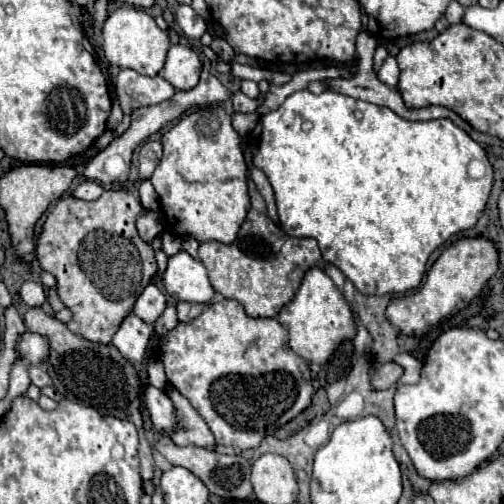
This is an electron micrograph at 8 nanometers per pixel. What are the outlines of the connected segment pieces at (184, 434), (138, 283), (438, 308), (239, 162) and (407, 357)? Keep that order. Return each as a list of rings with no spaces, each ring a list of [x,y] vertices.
[[[167,386],[165,388],[167,396],[171,398],[173,406],[175,406],[175,430],[173,430],[173,442],[177,446],[185,446],[185,444],[197,444],[201,448],[207,450],[215,450],[215,438],[209,430],[209,426],[205,424],[205,420],[191,408],[189,400],[185,396],[181,396],[175,388]]]
[[[105,190],[103,196],[93,202],[77,200],[75,196],[63,196],[49,210],[41,226],[41,234],[35,246],[37,262],[45,272],[51,272],[57,278],[57,294],[61,302],[73,312],[73,320],[67,324],[69,330],[87,338],[89,342],[111,344],[111,338],[121,322],[133,312],[137,296],[157,272],[153,248],[141,240],[135,228],[135,220],[141,210],[141,202],[135,200],[135,196],[127,190]]]
[[[461,238],[453,242],[449,248],[445,248],[443,254],[433,262],[421,288],[417,288],[409,296],[399,296],[389,302],[385,316],[401,334],[421,336],[421,332],[455,316],[473,298],[477,298],[487,280],[497,272],[497,268],[499,268],[499,254],[493,242],[485,238]]]
[[[209,106],[197,110],[181,118],[171,130],[167,130],[161,138],[161,144],[163,144],[163,158],[159,160],[151,176],[151,184],[161,200],[171,230],[181,237],[185,237],[185,234],[195,236],[199,242],[217,240],[223,244],[231,244],[249,210],[247,166],[241,152],[239,134],[231,126],[231,116],[221,106]]]
[[[401,353],[395,360],[403,368],[403,375],[401,376],[401,383],[415,384],[420,379],[420,373],[423,367],[423,362],[416,359],[410,353]]]

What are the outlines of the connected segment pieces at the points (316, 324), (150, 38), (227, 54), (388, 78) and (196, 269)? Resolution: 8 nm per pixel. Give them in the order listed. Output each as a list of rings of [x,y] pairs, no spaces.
[[[309,268],[305,272],[305,278],[293,300],[281,308],[279,322],[289,330],[289,344],[293,352],[315,364],[327,362],[339,342],[355,336],[355,322],[349,304],[321,268]]]
[[[121,6],[113,10],[103,24],[103,50],[105,58],[119,68],[133,68],[147,76],[157,76],[165,64],[165,56],[169,50],[169,34],[163,32],[155,20],[145,12],[133,6]]]
[[[215,38],[215,40],[213,40],[213,44],[211,44],[211,48],[213,48],[213,52],[215,52],[221,60],[225,60],[225,62],[229,62],[229,60],[233,60],[233,58],[235,58],[233,48],[231,48],[223,38]]]
[[[389,56],[385,62],[383,62],[383,66],[381,66],[381,70],[377,72],[377,76],[379,76],[379,80],[381,82],[385,82],[387,86],[397,86],[397,80],[399,80],[399,66],[397,66],[397,60],[393,58],[393,56]]]
[[[185,250],[177,252],[169,258],[167,270],[163,274],[165,290],[183,302],[211,302],[213,300],[213,286],[207,278],[205,266],[189,256]]]

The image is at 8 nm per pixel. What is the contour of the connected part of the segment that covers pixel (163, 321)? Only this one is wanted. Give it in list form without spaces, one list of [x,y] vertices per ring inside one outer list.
[[[167,304],[165,312],[163,312],[163,314],[157,318],[157,322],[153,324],[157,340],[159,340],[165,332],[169,332],[169,328],[173,328],[175,324],[177,324],[177,308],[175,308],[175,304]]]

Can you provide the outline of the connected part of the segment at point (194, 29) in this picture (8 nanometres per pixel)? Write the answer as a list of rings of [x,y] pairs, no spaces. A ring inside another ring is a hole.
[[[179,6],[175,18],[177,18],[181,32],[191,40],[199,40],[207,30],[207,22],[203,18],[197,18],[197,14],[191,6]]]

